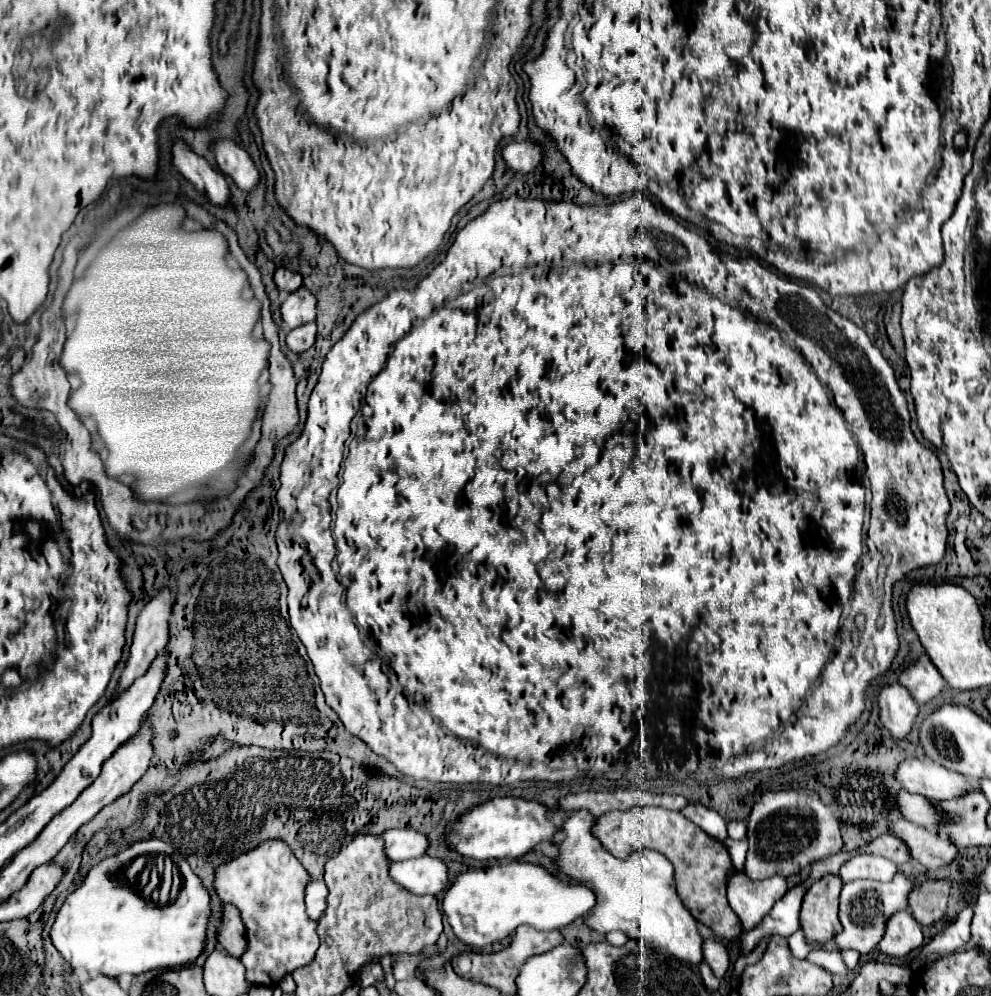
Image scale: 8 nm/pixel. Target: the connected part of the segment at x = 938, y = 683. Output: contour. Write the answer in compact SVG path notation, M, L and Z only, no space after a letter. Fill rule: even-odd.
M926 654L910 662L898 674L898 682L910 690L912 698L918 704L926 704L928 700L936 698L944 690L944 678L940 676L940 672L936 670L936 666L930 662Z

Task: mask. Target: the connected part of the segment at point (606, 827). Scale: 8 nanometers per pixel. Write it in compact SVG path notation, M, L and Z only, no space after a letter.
M640 806L626 812L608 812L598 818L594 826L594 836L616 858L626 858L638 848L648 848L664 854L674 864L678 894L684 906L688 906L690 914L702 924L706 924L720 938L734 940L740 934L740 920L726 900L724 878L728 874L728 868L732 868L730 856L720 840L710 838L704 830L700 830L680 812L654 806Z

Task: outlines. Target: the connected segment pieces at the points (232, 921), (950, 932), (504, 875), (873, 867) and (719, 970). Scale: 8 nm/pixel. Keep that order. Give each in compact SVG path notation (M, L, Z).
M226 904L222 908L222 918L220 918L220 928L218 928L218 942L234 958L240 958L244 948L246 948L244 924L240 920L238 910L232 904Z
M968 906L958 914L958 920L950 928L946 928L942 934L936 934L928 944L922 946L922 954L954 954L970 940L970 920L972 908Z
M508 862L456 876L444 890L442 908L456 938L470 948L482 950L508 938L520 924L538 930L568 926L572 920L588 914L594 902L594 892L582 884L560 880L536 864Z
M854 856L840 868L840 876L844 882L858 880L858 878L890 882L896 872L898 872L896 864L882 856Z
M704 940L704 962L712 968L712 972L722 978L728 972L728 950L724 944L716 940Z

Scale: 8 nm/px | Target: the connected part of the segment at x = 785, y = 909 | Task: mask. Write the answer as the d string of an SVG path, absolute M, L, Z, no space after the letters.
M800 882L794 888L790 888L788 894L774 904L774 908L768 912L768 916L754 930L750 930L744 936L740 952L742 954L750 952L768 934L780 934L780 936L788 938L796 930L800 930L798 914L800 914L800 906L802 906L802 898L804 898L806 890L808 890L806 882Z

